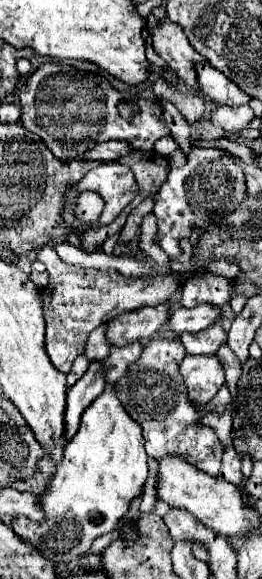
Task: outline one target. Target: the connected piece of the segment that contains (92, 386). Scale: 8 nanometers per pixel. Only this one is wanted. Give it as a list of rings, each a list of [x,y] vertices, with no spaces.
[[[92,361],[88,365],[88,371],[68,389],[66,415],[64,415],[64,421],[68,425],[68,439],[72,439],[76,427],[80,425],[80,413],[104,391],[104,385],[106,385],[104,365],[102,361]]]

